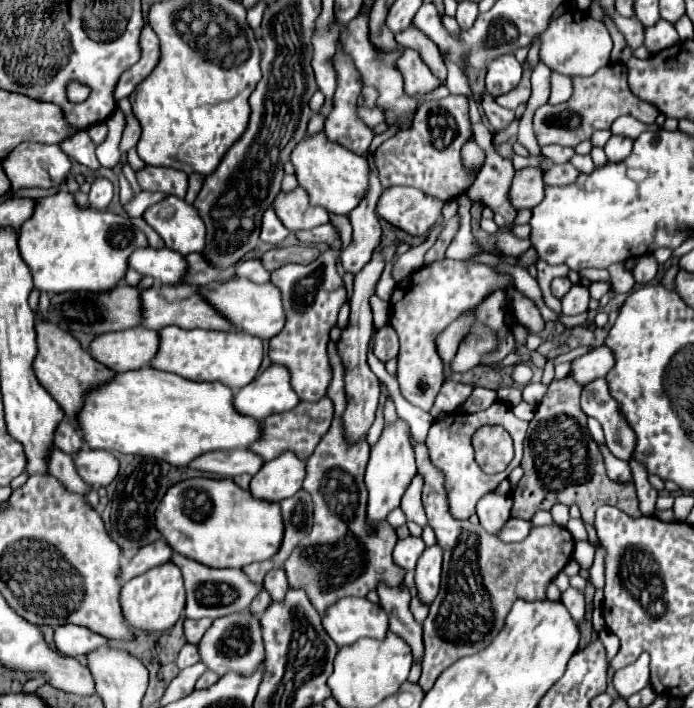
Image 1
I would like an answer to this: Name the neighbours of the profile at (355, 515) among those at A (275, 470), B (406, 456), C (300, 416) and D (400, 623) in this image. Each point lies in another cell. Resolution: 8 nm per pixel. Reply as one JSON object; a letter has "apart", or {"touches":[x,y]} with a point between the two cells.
{"A":{"touches":[304,475]},"B":{"touches":[366,488]},"C":{"touches":[327,430]},"D":{"touches":[387,583]}}

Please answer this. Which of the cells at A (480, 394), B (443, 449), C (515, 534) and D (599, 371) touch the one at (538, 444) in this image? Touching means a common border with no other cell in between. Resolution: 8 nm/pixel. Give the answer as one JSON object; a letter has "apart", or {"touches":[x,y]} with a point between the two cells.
{"A":"apart","B":{"touches":[523,444]},"C":{"touches":[520,518]},"D":{"touches":[575,380]}}

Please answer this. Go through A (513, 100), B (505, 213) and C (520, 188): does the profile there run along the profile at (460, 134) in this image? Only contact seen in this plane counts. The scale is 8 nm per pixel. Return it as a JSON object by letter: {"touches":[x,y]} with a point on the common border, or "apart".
{"A":"apart","B":{"touches":[473,181]},"C":"apart"}

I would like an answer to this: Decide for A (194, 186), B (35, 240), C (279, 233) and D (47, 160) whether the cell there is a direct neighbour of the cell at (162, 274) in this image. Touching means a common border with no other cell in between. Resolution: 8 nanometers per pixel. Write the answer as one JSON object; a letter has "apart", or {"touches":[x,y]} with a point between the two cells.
{"A":"apart","B":{"touches":[131,252]},"C":"apart","D":"apart"}

